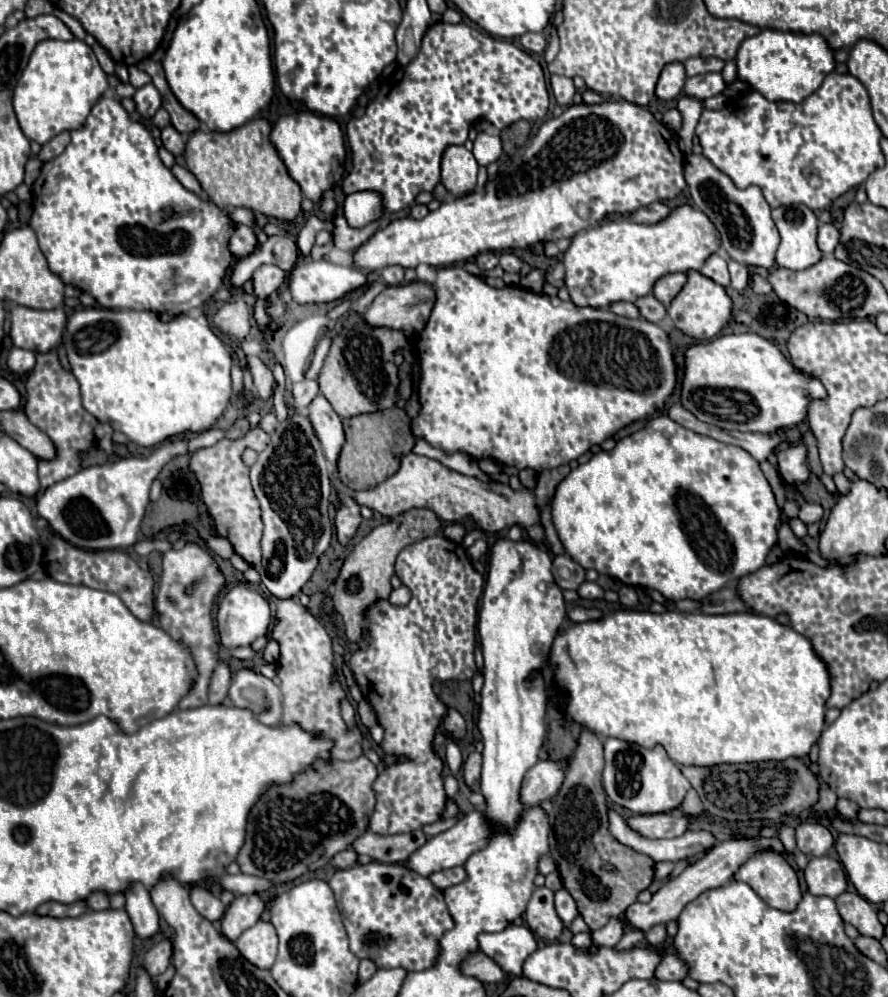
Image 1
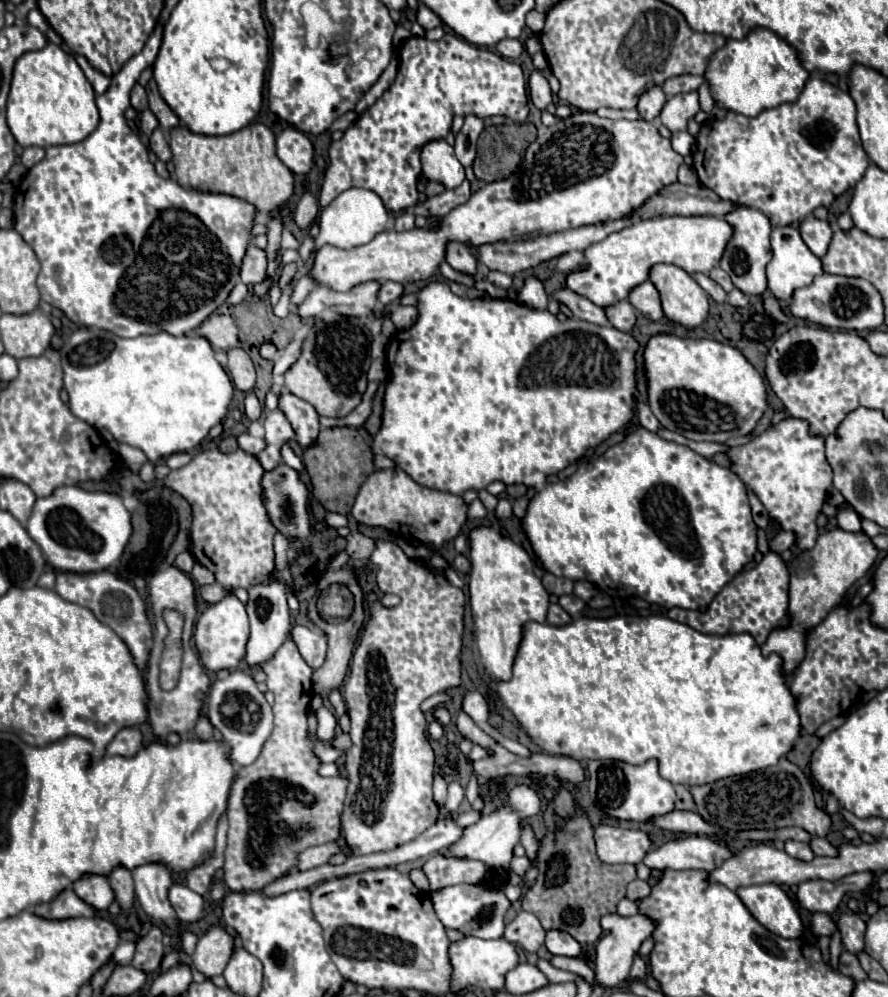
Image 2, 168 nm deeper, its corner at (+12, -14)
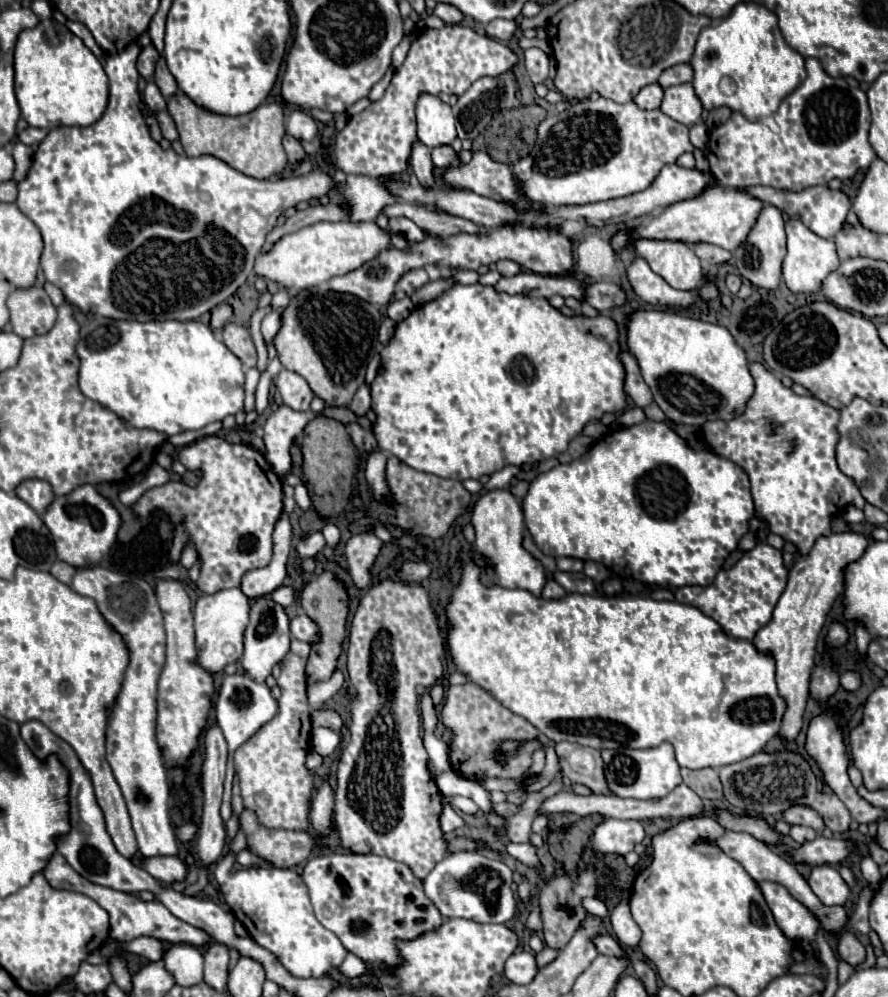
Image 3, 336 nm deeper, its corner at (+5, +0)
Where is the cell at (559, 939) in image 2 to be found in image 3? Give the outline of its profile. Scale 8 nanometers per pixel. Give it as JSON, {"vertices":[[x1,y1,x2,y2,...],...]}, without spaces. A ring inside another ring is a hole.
{"vertices":[[601,936,601,938,595,938,595,946,601,954,605,956,615,956,615,958,627,958,627,952,621,948,621,944,611,938,611,936]]}

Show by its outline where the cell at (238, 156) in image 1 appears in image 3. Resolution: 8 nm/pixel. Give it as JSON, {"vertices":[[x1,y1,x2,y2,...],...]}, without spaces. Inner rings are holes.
{"vertices":[[179,92,167,100,167,110,177,124,179,140,187,156,211,154,253,178,277,176,287,164,287,156,281,144,285,134,283,108,279,104,261,104,257,110,245,116,221,116,197,106,189,96]]}

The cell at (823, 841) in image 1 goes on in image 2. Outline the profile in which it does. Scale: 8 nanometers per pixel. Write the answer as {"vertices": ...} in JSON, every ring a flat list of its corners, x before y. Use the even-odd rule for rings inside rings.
{"vertices":[[786,840,786,852,788,852,792,858,804,860,804,862,810,862,810,860,814,858,814,852,812,852,810,844,796,842,796,840]]}

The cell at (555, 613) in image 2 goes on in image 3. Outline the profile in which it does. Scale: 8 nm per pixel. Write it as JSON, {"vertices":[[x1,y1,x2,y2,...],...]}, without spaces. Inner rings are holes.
{"vertices":[[549,578,547,582,545,582,545,586,543,586,543,592,541,592,541,596,543,598,563,598,567,592,553,580,553,578]]}

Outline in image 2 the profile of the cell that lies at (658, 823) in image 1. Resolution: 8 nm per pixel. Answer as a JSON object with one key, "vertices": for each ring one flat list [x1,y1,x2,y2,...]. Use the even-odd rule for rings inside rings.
{"vertices":[[598,826,594,838,598,856,606,864,638,864,652,846,648,832,620,826]]}

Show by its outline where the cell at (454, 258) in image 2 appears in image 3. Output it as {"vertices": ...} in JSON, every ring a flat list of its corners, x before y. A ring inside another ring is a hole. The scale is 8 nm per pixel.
{"vertices":[[421,140,413,142,409,164,411,164,415,176,419,178,419,182,423,186,429,186,429,188,435,186,435,180,433,180,433,162,431,162,431,148,425,146]]}

